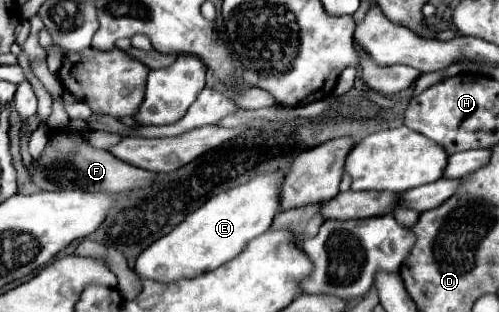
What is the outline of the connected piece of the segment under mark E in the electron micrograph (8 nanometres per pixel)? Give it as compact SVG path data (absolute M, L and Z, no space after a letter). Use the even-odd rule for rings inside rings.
M281 170L265 172L243 186L235 186L233 190L209 198L209 202L189 214L185 222L175 226L169 234L153 242L153 246L145 248L137 256L133 270L139 280L155 280L169 284L185 278L197 278L233 260L251 238L269 230L275 214L279 212L281 178Z

